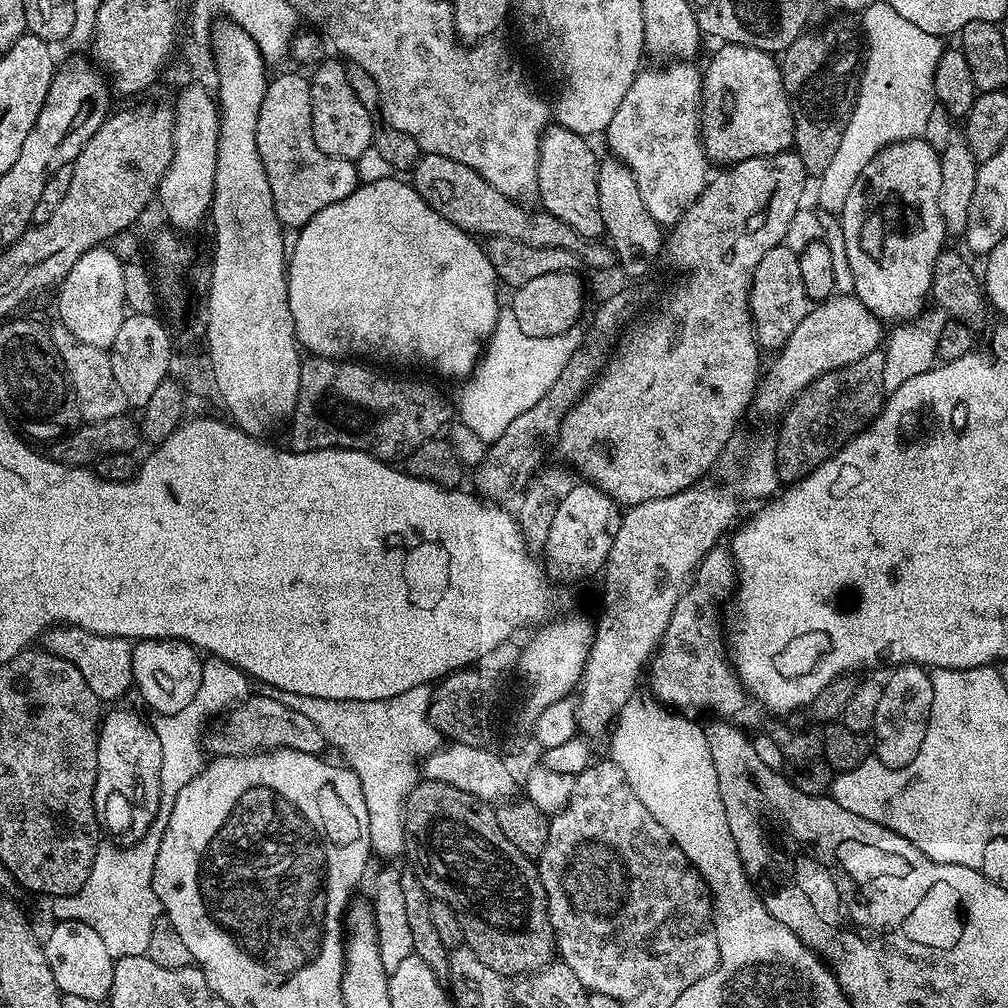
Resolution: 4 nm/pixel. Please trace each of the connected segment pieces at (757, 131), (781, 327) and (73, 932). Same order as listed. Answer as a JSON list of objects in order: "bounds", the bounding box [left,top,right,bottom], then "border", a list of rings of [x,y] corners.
[{"bounds":[698,43,794,166],"border":[[[721,43],[719,47],[720,49],[709,58],[708,65],[703,65],[702,79],[700,82],[700,98],[702,103],[698,108],[698,115],[700,118],[700,139],[704,142],[704,155],[708,157],[713,165],[720,164],[716,166],[731,166],[738,162],[742,162],[746,158],[773,156],[779,152],[789,151],[794,145],[794,114],[792,113],[788,95],[784,89],[777,57],[771,52],[764,52],[752,45]]]},{"bounds":[748,243,810,350],"border":[[[787,243],[774,246],[774,250],[766,250],[762,254],[762,262],[754,270],[752,289],[748,295],[748,310],[752,316],[752,327],[756,343],[761,349],[779,350],[794,334],[798,322],[806,318],[810,301],[806,294],[806,286],[802,286],[802,270],[797,249],[788,248]]]},{"bounds":[44,920,114,1000],"border":[[[59,920],[54,928],[45,935],[44,953],[54,974],[54,982],[64,996],[77,996],[91,1000],[108,1000],[112,988],[112,966],[114,959],[93,928],[78,921]]]}]

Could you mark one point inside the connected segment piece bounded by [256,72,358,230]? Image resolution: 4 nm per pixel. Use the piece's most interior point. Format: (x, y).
(303, 180)

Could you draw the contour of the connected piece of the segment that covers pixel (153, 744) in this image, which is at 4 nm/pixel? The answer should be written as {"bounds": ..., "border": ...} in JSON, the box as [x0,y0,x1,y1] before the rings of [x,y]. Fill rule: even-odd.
{"bounds":[94,708,162,842],"border":[[[120,708],[103,717],[98,738],[98,770],[94,786],[96,814],[103,831],[120,842],[143,838],[154,822],[160,800],[162,746],[160,734],[136,712]]]}

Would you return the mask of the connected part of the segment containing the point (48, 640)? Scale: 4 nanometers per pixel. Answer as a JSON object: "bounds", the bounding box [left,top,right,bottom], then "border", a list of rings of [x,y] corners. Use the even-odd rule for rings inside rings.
{"bounds":[42,630,133,702],"border":[[[49,630],[42,637],[42,644],[56,656],[65,656],[86,678],[86,686],[102,702],[116,700],[127,688],[133,687],[132,650],[133,645],[120,636],[99,636],[93,632],[77,630]]]}

